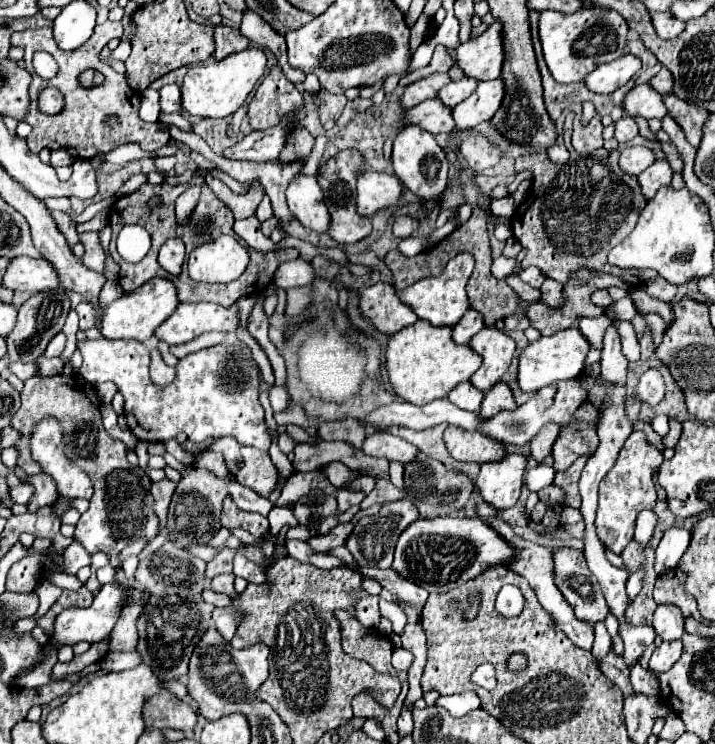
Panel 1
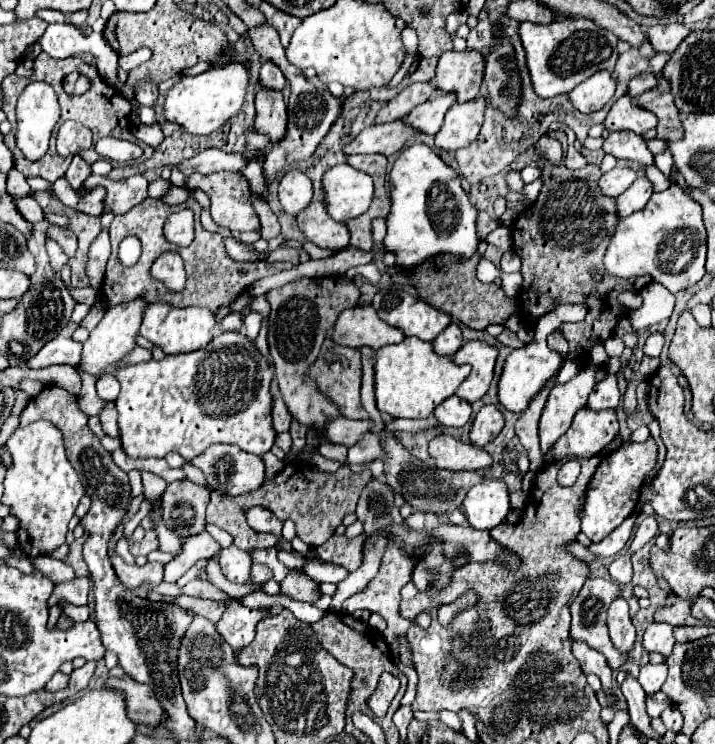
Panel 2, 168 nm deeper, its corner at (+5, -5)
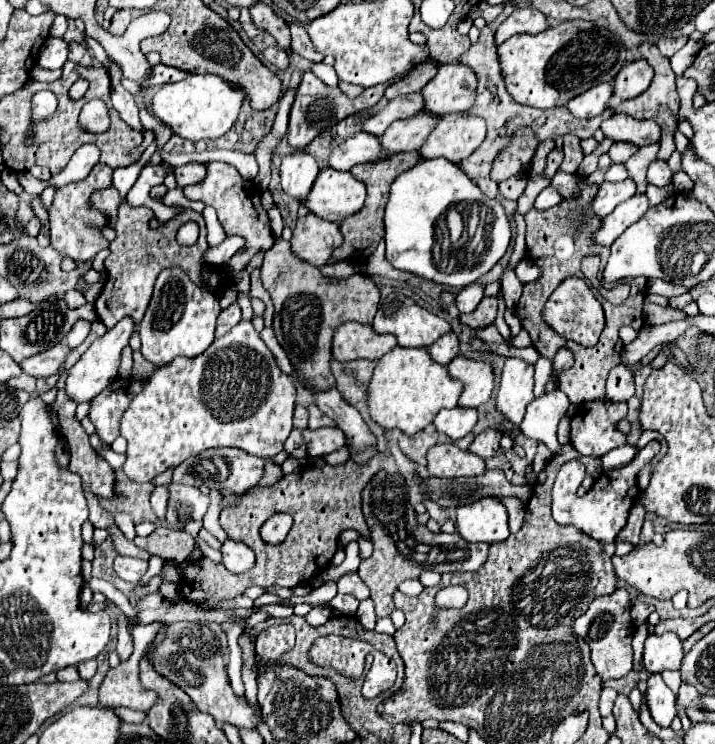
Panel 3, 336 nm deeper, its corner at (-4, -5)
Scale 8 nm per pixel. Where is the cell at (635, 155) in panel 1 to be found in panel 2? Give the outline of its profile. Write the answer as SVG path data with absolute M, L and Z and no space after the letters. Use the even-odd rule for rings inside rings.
M616 166L610 172L602 174L602 178L600 178L602 194L606 194L606 196L620 196L636 178L638 178L638 174L636 174L634 168L630 168L630 166Z

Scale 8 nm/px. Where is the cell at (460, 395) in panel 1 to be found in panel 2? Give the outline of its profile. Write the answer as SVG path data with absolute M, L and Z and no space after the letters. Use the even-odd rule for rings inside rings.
M450 396L448 400L444 400L442 404L436 406L434 416L436 416L436 420L438 420L442 426L460 428L460 426L464 426L464 424L470 420L470 416L472 416L472 406L470 406L470 402L460 400L458 396Z

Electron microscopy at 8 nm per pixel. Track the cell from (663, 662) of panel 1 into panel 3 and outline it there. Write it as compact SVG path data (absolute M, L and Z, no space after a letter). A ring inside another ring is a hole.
M653 674L647 680L647 704L649 704L649 712L651 718L657 722L657 726L667 728L671 724L671 720L677 716L677 708L675 708L675 696L669 690L669 686L663 682L661 674Z

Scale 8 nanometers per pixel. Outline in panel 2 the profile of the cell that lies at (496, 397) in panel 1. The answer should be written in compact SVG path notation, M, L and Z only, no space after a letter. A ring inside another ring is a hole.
M486 404L482 406L482 410L476 414L472 428L470 428L470 440L476 446L486 446L488 442L492 442L498 432L504 426L504 416L502 412L494 406L494 404Z

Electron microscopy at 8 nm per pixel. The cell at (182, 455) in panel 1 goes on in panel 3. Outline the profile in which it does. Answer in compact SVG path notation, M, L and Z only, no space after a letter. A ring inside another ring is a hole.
M211 490L211 506L209 506L209 512L203 518L203 528L209 534L213 534L219 542L225 542L227 540L227 534L219 526L219 512L221 512L219 504L221 504L221 494L217 490Z

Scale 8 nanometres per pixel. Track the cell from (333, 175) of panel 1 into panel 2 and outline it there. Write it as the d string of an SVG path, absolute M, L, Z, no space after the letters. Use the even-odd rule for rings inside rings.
M316 200L304 210L298 216L298 226L304 236L320 248L344 250L350 242L348 226L328 216L328 204L324 204L324 200Z

